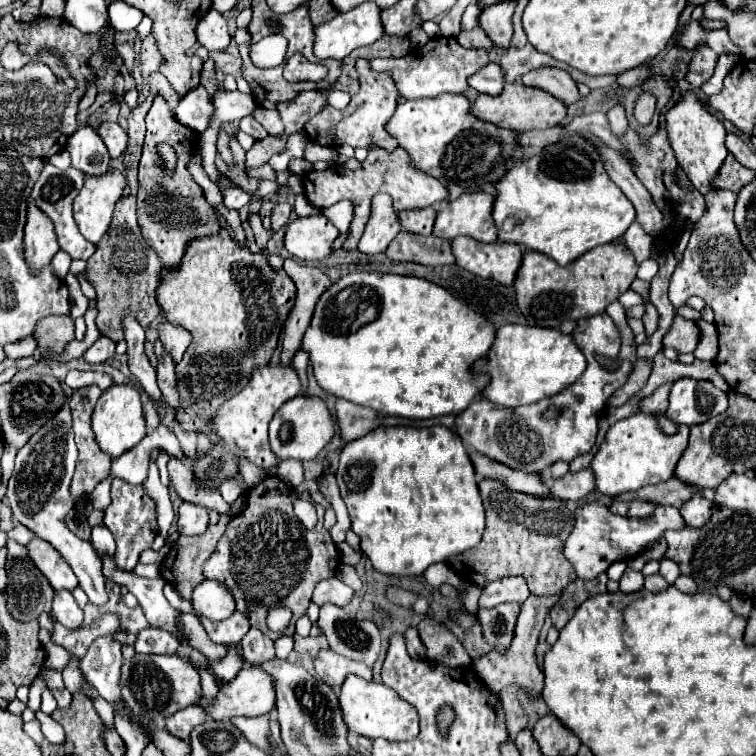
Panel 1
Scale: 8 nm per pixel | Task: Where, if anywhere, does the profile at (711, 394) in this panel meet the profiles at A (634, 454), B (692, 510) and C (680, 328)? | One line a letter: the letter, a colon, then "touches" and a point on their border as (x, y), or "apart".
A: touches (684, 425)
B: apart
C: apart

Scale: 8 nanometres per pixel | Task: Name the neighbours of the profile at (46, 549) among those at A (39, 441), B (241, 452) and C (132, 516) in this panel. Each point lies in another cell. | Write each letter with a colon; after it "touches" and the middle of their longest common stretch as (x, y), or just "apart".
A: touches (59, 554)
B: apart
C: apart

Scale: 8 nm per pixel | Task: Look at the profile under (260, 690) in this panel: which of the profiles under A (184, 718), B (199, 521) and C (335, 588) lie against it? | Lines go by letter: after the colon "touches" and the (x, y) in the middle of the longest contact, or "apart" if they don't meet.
A: touches (202, 709)
B: apart
C: apart

